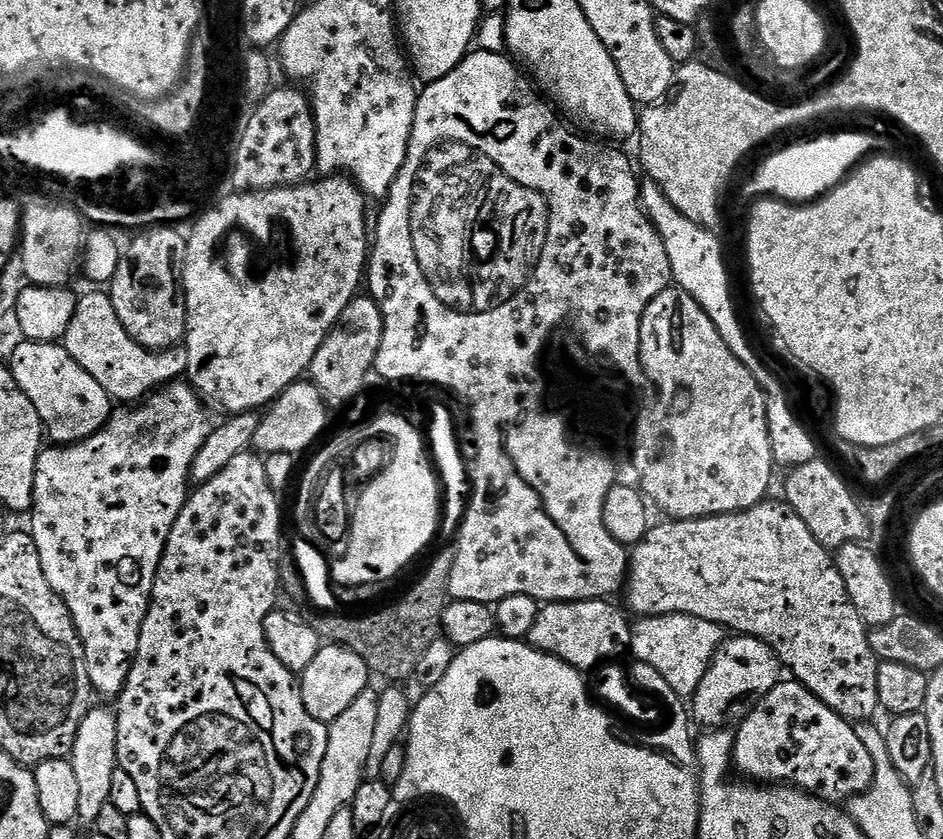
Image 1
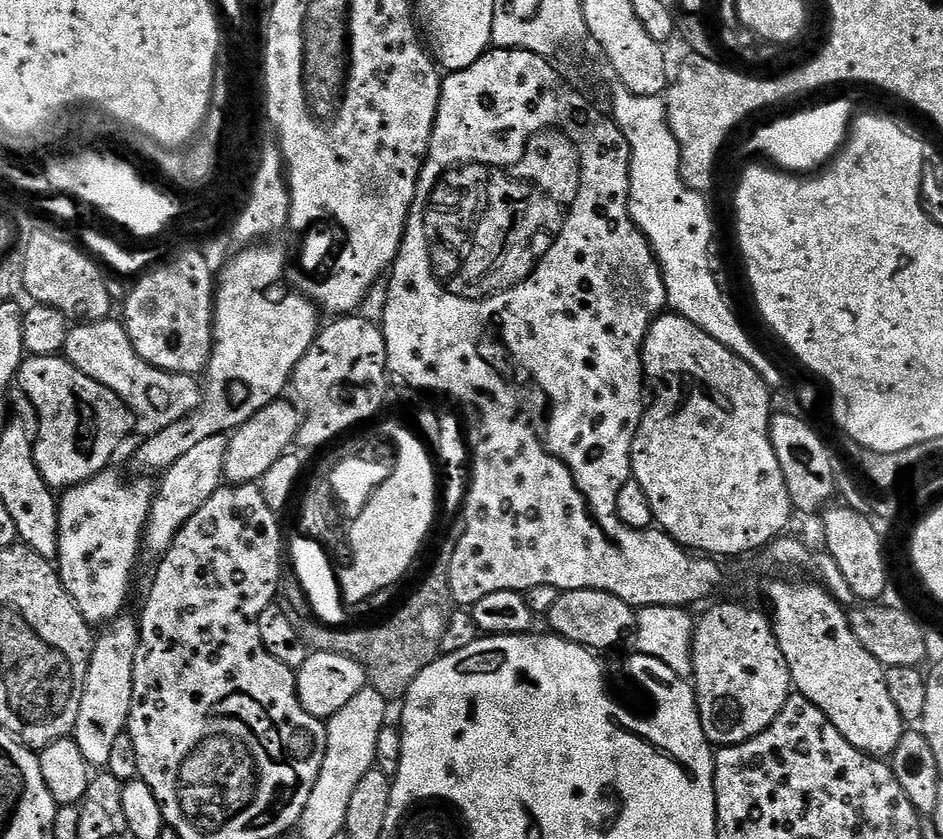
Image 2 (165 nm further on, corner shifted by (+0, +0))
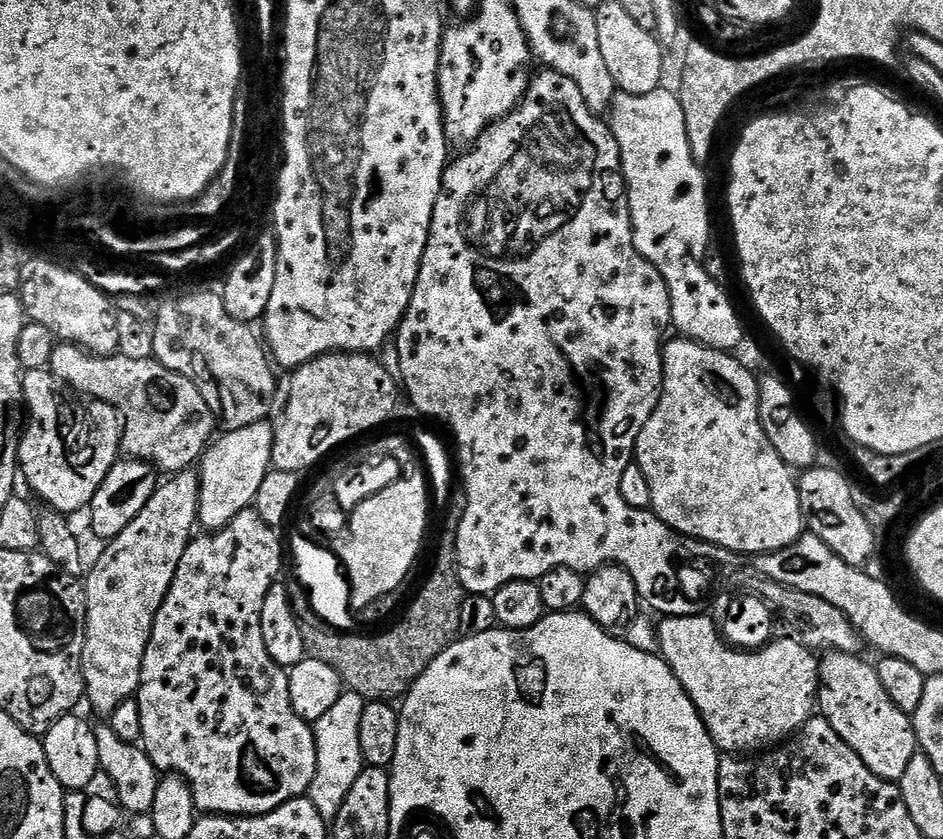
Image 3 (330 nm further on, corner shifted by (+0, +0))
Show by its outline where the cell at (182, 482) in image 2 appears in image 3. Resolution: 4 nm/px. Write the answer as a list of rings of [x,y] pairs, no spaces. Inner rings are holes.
[[[185,470],[167,477],[168,480],[161,483],[154,491],[152,496],[146,502],[146,506],[142,506],[142,514],[138,514],[138,518],[134,518],[134,522],[130,522],[130,526],[126,526],[126,530],[122,530],[122,534],[118,534],[113,540],[107,541],[104,553],[96,560],[96,565],[91,565],[90,571],[86,576],[84,584],[84,593],[86,594],[86,614],[84,615],[84,649],[82,650],[82,658],[80,659],[80,669],[84,675],[84,695],[86,704],[89,704],[94,711],[100,715],[100,718],[110,718],[114,714],[114,710],[118,710],[118,706],[122,706],[122,702],[133,699],[136,693],[140,691],[140,675],[142,674],[142,658],[146,654],[146,646],[150,642],[150,634],[154,626],[154,618],[158,614],[158,610],[162,606],[162,602],[166,598],[166,594],[170,590],[170,586],[174,582],[174,574],[178,570],[178,562],[182,562],[182,554],[186,550],[189,540],[194,535],[194,529],[197,527],[198,517],[200,515],[200,478],[195,471]]]

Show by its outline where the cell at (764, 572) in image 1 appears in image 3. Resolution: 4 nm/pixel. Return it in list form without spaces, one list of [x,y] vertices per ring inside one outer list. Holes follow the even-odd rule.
[[[841,652],[823,653],[820,660],[820,687],[818,689],[818,712],[838,730],[838,738],[870,766],[870,770],[878,778],[899,782],[902,774],[906,774],[906,766],[910,763],[910,758],[918,751],[916,742],[916,730],[912,727],[909,713],[898,710],[894,702],[890,702],[886,690],[882,690],[882,682],[878,682],[878,674],[871,663],[867,664],[860,656],[851,656]]]

